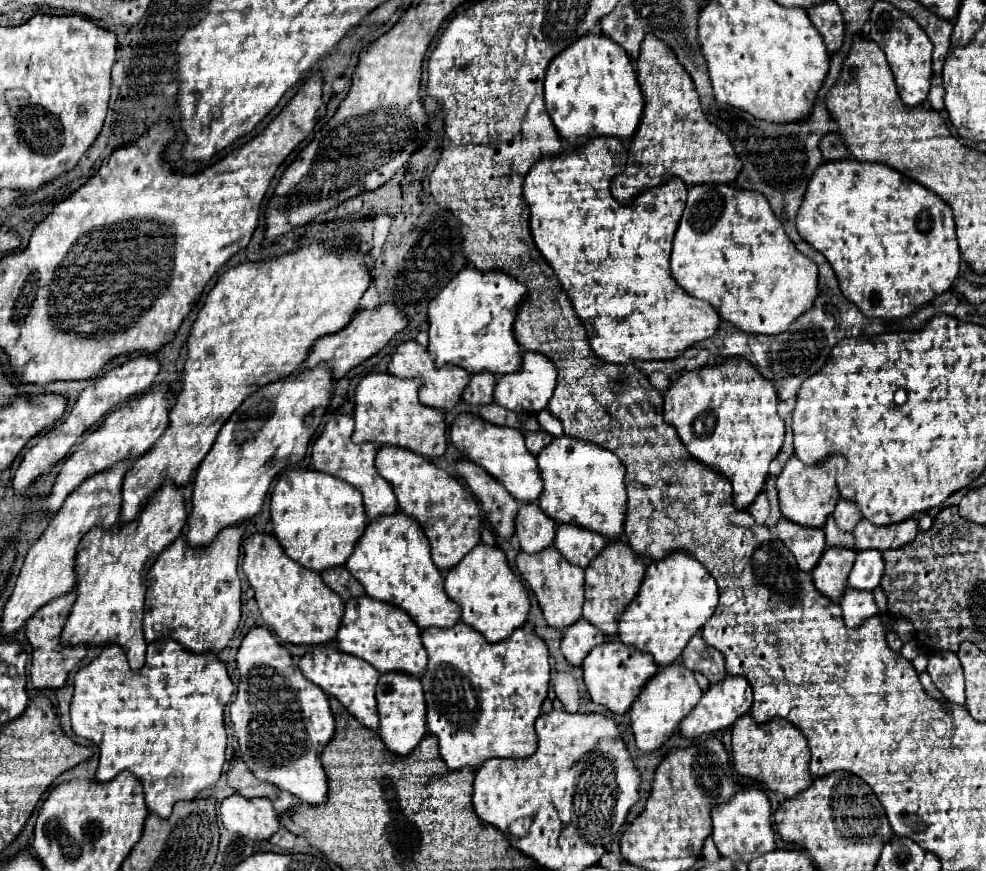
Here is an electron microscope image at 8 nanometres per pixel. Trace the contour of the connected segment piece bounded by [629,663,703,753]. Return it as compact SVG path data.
M679 663L661 667L659 675L655 675L655 679L651 679L651 683L647 683L647 687L643 689L643 695L639 695L639 699L635 699L635 703L631 705L631 711L629 711L637 747L647 753L659 749L669 739L669 735L679 727L679 721L697 705L701 693L703 693L701 687L697 685L693 673L687 671L687 667L683 667Z

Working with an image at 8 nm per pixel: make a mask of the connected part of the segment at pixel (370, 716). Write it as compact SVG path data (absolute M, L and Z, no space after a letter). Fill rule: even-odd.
M321 645L299 659L299 669L307 679L319 685L327 695L337 697L345 705L345 709L365 727L369 729L379 727L377 703L375 703L375 685L379 679L379 671L375 671L375 667L371 667L369 663L363 663L363 659L355 659L355 655L343 655L331 647Z

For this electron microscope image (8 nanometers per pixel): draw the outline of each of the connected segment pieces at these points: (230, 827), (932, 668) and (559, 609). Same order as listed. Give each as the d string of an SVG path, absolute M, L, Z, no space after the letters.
M235 793L221 801L219 813L227 831L253 841L269 839L279 829L279 815L267 799L247 799Z
M951 651L931 653L927 673L933 685L943 693L947 701L957 705L965 703L965 679L963 679L963 667L959 663L957 653Z
M553 545L547 547L547 551L539 551L539 555L527 555L525 551L519 551L515 565L521 577L535 593L539 607L551 627L565 629L567 625L575 623L581 617L581 607L583 607L583 569L581 567L567 563L567 559L563 559L563 555L559 555L559 551Z

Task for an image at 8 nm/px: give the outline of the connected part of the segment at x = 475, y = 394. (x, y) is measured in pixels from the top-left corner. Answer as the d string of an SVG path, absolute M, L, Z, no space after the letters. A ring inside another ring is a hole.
M471 375L469 385L463 391L463 401L471 405L485 405L493 401L493 387L495 387L495 375Z

